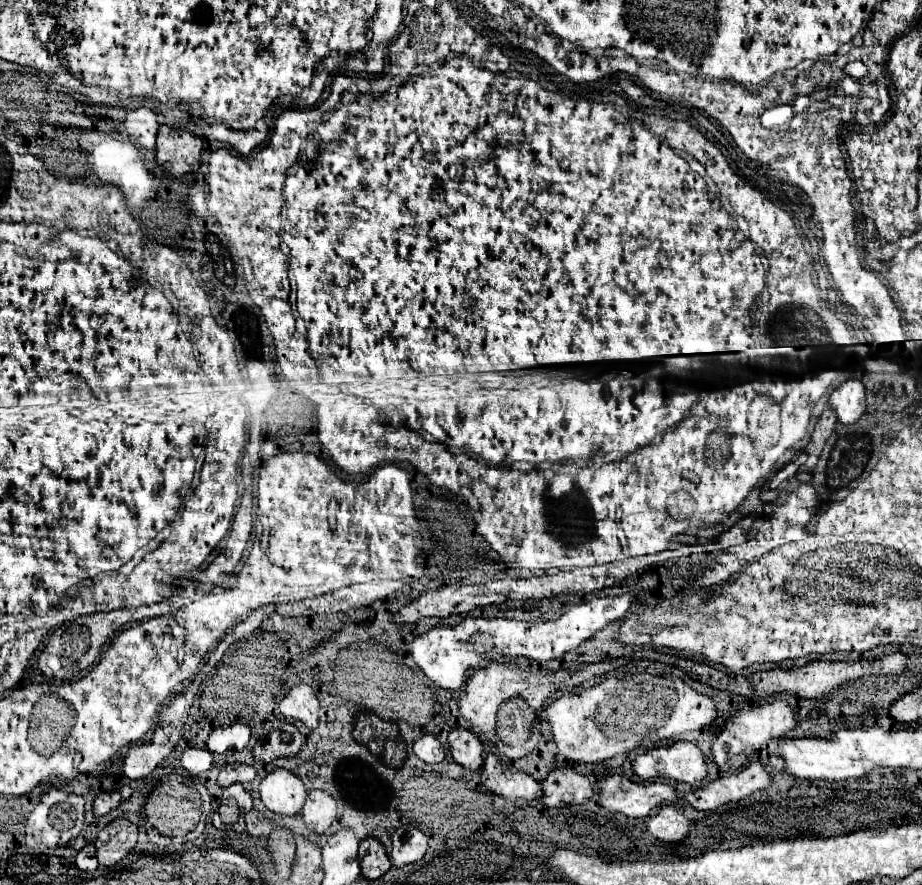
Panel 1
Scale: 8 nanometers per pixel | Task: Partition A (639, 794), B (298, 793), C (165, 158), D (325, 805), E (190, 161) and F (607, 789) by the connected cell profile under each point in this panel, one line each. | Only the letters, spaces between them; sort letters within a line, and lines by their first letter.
A F
B
C E
D

